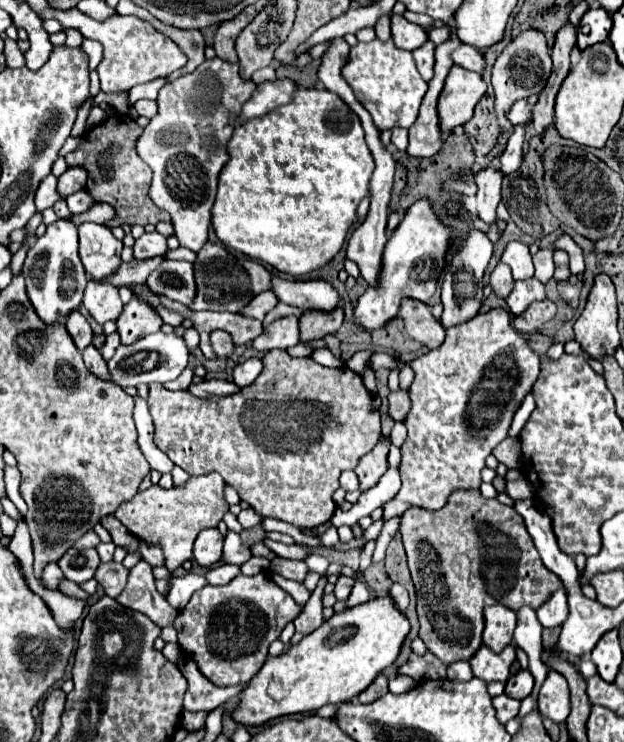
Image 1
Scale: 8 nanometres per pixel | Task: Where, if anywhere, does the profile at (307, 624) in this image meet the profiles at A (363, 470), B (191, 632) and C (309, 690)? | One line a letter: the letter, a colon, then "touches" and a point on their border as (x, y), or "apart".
A: apart
B: touches (298, 614)
C: touches (316, 628)

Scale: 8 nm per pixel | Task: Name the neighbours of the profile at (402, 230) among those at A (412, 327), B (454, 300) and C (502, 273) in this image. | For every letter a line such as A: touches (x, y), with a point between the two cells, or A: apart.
A: touches (411, 298)
B: touches (447, 260)
C: apart

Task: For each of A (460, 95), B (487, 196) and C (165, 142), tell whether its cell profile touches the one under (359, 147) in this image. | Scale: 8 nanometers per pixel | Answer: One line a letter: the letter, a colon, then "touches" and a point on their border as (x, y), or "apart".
A: apart
B: apart
C: touches (220, 172)

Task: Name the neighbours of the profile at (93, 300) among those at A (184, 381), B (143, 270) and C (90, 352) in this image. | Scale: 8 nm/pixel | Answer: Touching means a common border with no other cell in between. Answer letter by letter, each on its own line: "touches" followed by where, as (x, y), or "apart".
A: apart
B: touches (112, 284)
C: apart

